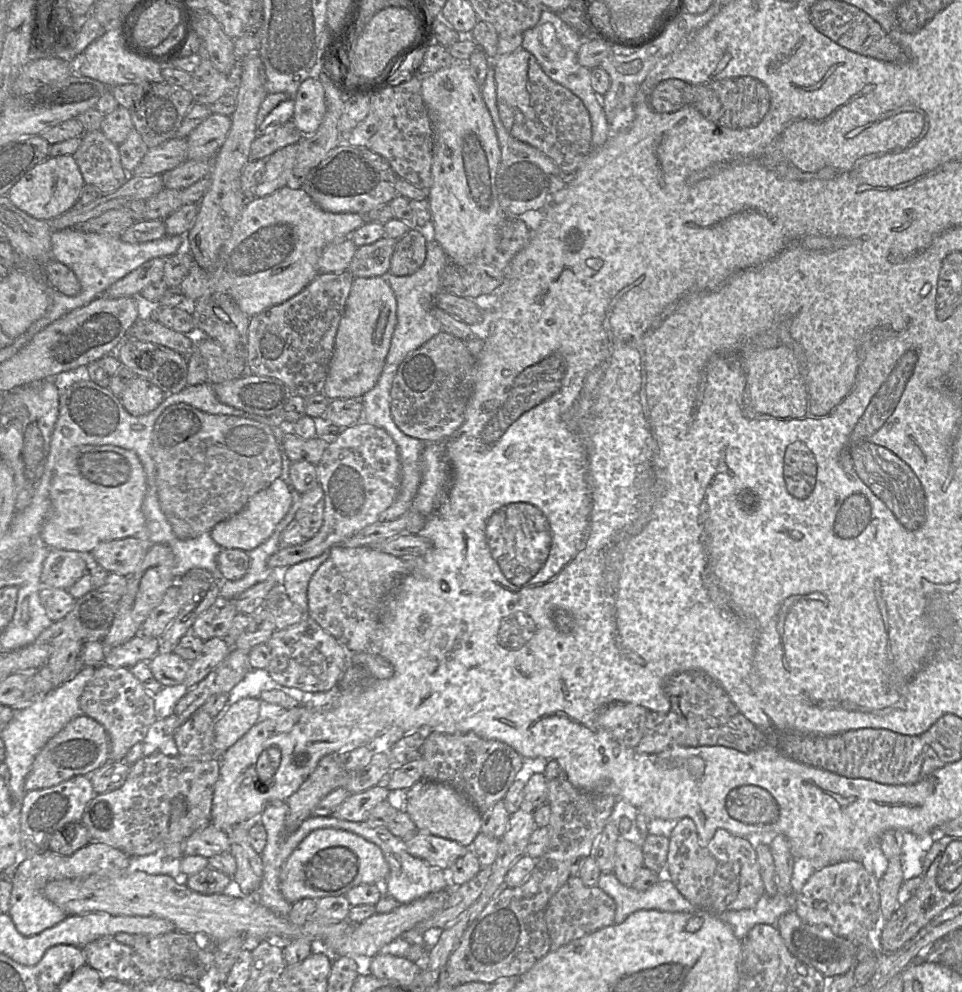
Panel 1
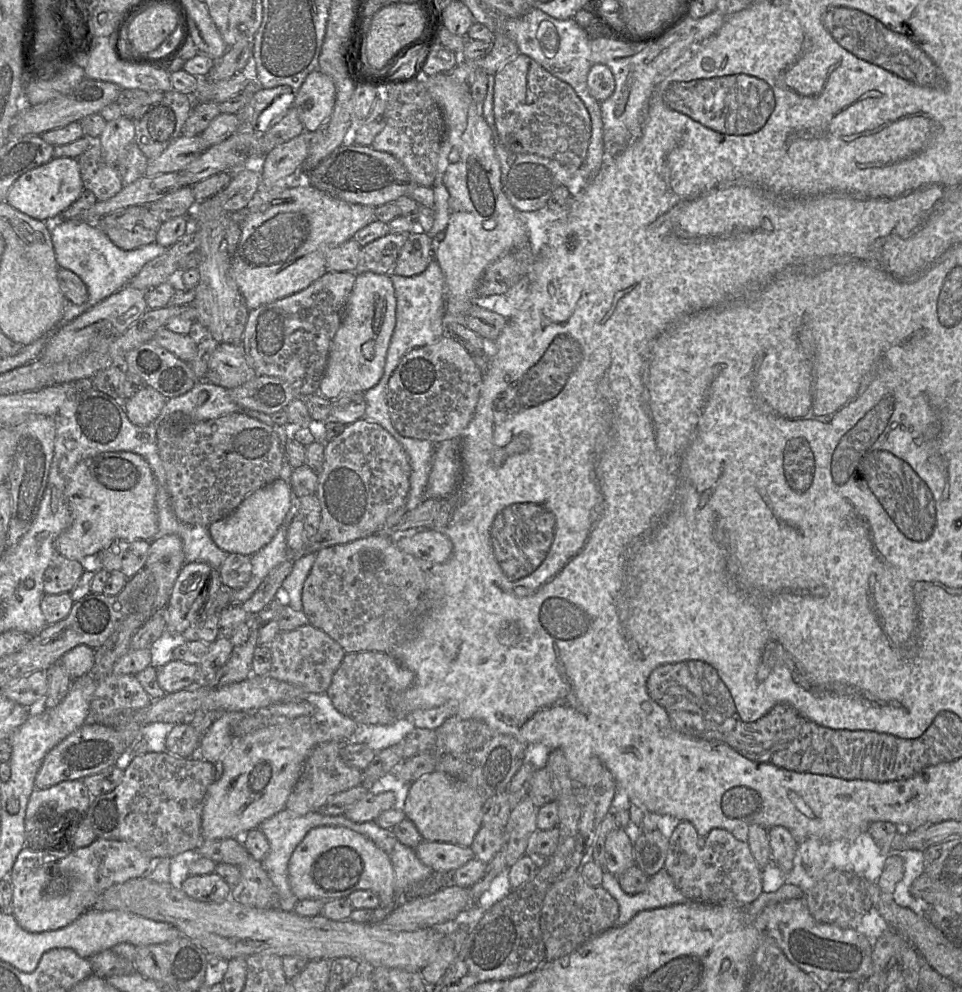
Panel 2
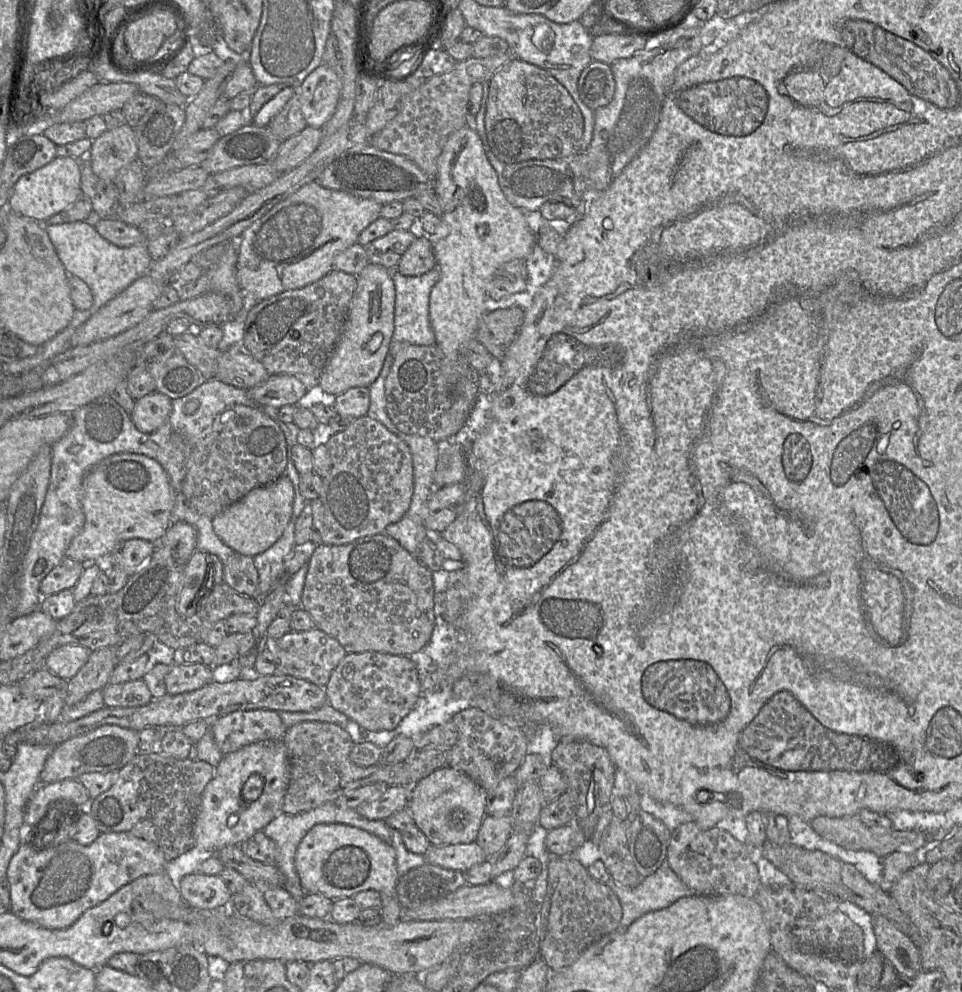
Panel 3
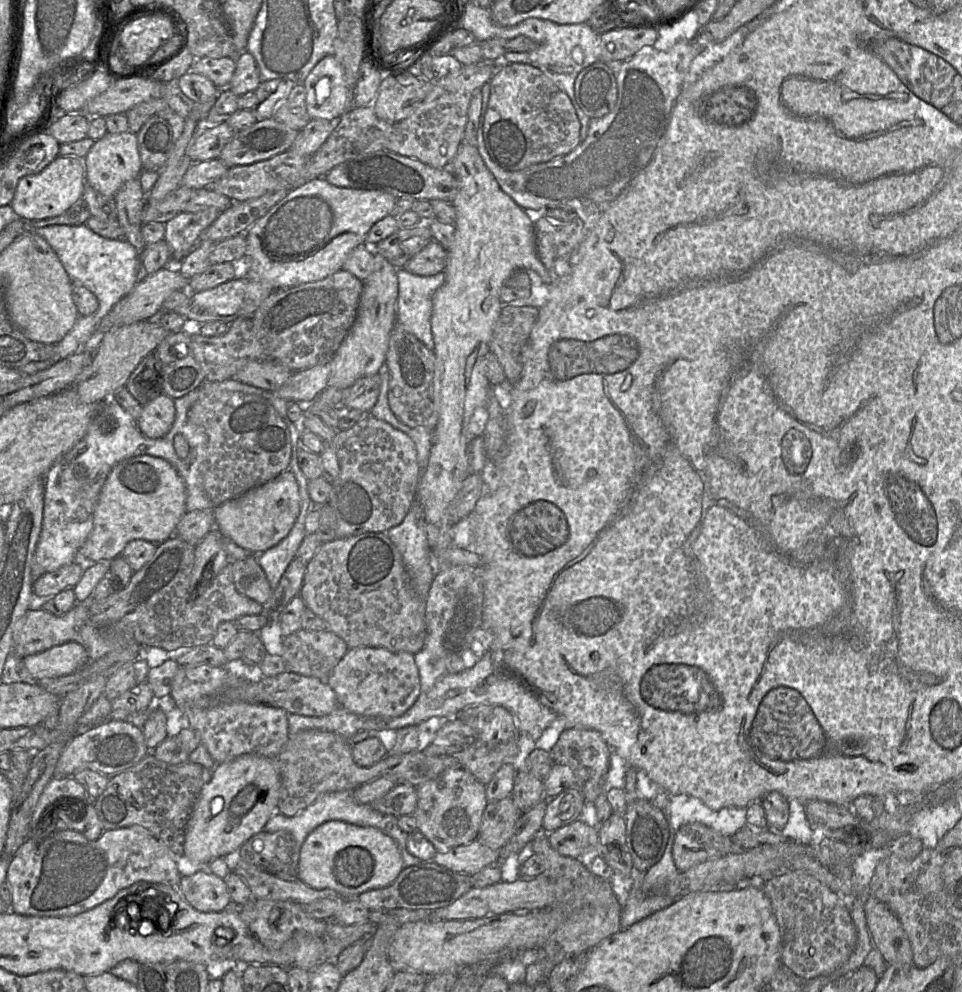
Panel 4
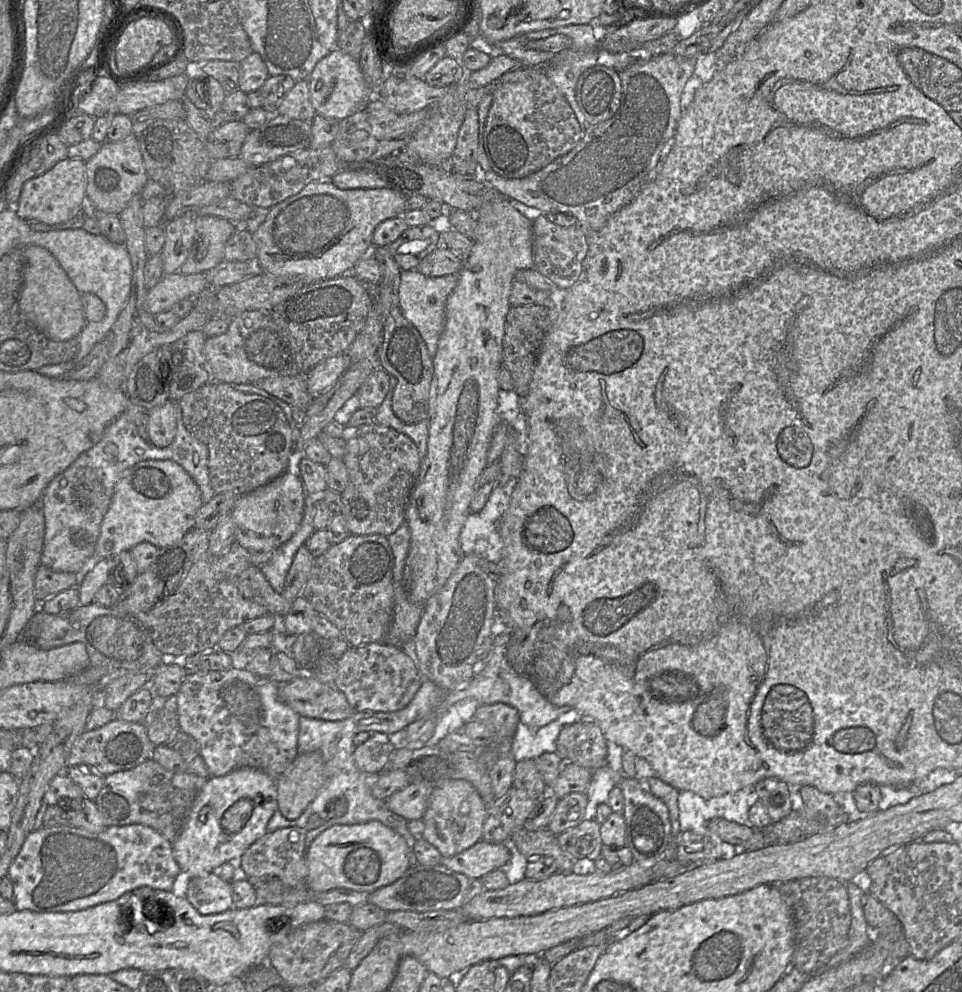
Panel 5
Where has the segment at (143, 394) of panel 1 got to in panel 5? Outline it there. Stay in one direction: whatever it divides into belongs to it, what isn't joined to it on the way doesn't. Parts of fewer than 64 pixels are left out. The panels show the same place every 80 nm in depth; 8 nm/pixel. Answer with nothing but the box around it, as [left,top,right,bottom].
[148,400,177,448]

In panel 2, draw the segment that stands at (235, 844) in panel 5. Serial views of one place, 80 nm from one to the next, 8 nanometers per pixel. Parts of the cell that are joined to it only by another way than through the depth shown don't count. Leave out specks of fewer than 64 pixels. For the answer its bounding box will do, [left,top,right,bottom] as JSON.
[201,716,350,840]

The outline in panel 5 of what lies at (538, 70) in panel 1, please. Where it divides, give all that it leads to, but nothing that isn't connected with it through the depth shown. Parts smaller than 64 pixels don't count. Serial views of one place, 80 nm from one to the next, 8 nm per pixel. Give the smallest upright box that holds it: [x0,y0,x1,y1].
[483,73,582,179]

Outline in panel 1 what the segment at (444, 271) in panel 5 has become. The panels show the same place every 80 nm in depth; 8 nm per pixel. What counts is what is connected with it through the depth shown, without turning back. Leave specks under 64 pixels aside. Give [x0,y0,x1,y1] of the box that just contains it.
[389,230,427,276]

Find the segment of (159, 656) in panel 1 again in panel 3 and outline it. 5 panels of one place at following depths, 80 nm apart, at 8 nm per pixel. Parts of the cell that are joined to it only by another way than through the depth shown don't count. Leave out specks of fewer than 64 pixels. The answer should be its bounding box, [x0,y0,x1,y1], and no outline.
[165,664,213,695]

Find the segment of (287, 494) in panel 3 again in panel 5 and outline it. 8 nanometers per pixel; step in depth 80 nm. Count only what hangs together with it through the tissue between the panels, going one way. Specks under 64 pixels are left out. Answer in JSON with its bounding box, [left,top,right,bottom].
[230,471,306,552]

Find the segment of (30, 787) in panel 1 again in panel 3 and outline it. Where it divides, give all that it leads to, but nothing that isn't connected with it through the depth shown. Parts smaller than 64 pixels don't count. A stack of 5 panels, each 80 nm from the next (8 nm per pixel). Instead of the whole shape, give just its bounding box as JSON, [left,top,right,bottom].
[40,725,139,784]

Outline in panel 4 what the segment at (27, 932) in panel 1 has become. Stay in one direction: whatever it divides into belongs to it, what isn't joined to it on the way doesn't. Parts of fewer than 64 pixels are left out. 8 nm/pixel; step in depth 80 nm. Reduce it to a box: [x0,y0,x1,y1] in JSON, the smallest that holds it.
[6,825,181,917]

